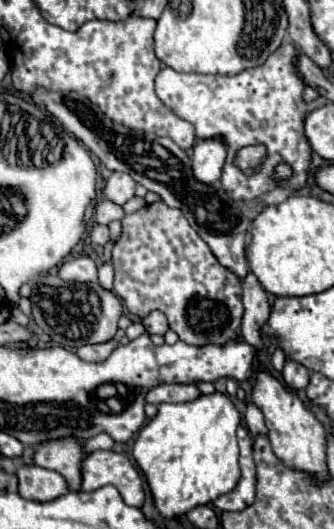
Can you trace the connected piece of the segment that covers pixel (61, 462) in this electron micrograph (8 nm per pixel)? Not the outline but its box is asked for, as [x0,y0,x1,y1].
[33,438,83,490]

